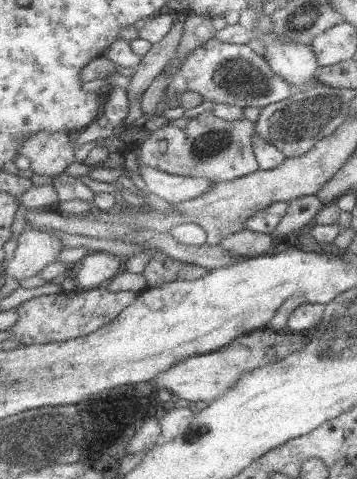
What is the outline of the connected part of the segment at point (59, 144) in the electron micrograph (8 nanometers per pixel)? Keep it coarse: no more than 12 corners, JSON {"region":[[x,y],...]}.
{"region":[[66,130],[33,133],[18,154],[58,177],[76,162]]}

